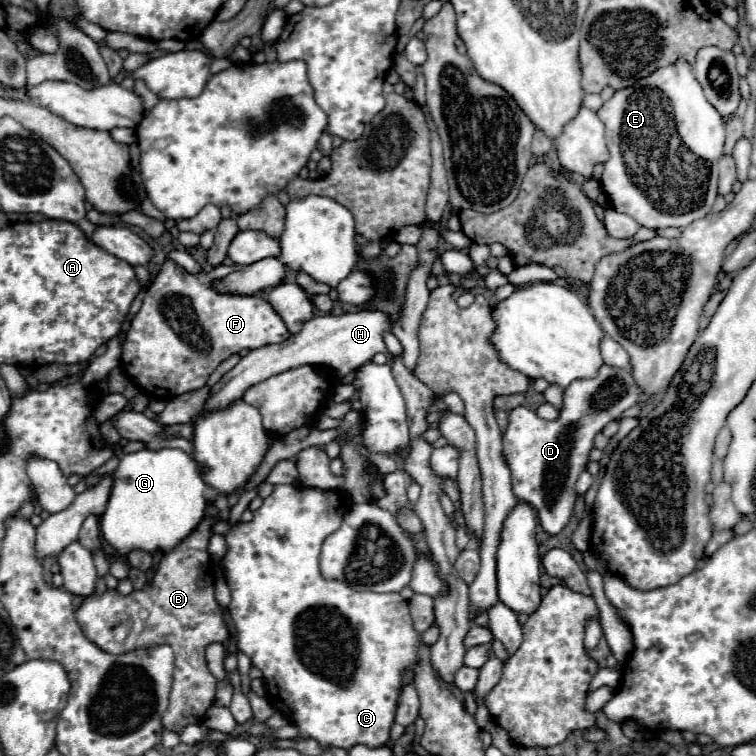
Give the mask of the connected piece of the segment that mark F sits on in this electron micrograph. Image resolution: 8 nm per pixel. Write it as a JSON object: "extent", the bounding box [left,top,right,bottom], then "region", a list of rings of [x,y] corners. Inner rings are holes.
{"extent":[121,259,289,401],"region":[[[167,259],[149,285],[139,313],[127,331],[121,355],[123,371],[145,393],[163,401],[199,389],[201,381],[233,353],[281,343],[289,337],[283,319],[261,295],[217,293],[211,283],[199,281],[175,261]]]}

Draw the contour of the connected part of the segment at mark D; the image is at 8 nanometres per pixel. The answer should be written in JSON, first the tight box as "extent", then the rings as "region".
{"extent":[503,365,641,535],"region":[[[601,365],[593,379],[575,379],[563,391],[563,407],[555,421],[545,421],[527,407],[509,411],[509,425],[503,433],[503,457],[511,469],[513,493],[537,509],[539,523],[547,535],[561,533],[573,515],[577,499],[575,483],[587,467],[595,435],[609,421],[621,419],[621,413],[639,399],[641,389],[629,369]]]}

